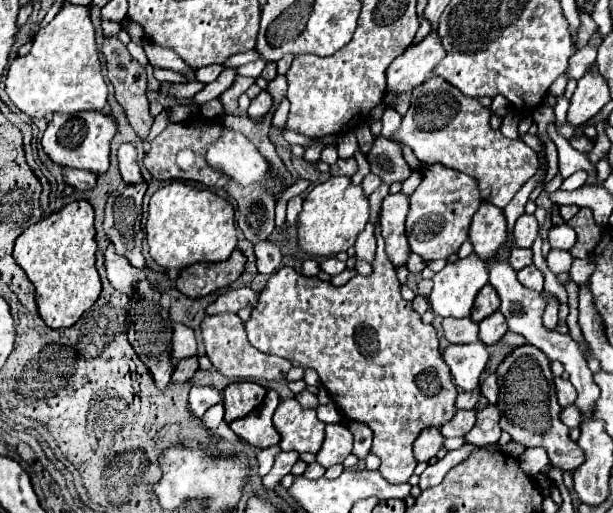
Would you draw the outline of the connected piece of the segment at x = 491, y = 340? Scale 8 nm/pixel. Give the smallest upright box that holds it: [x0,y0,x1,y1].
[480,310,508,344]

